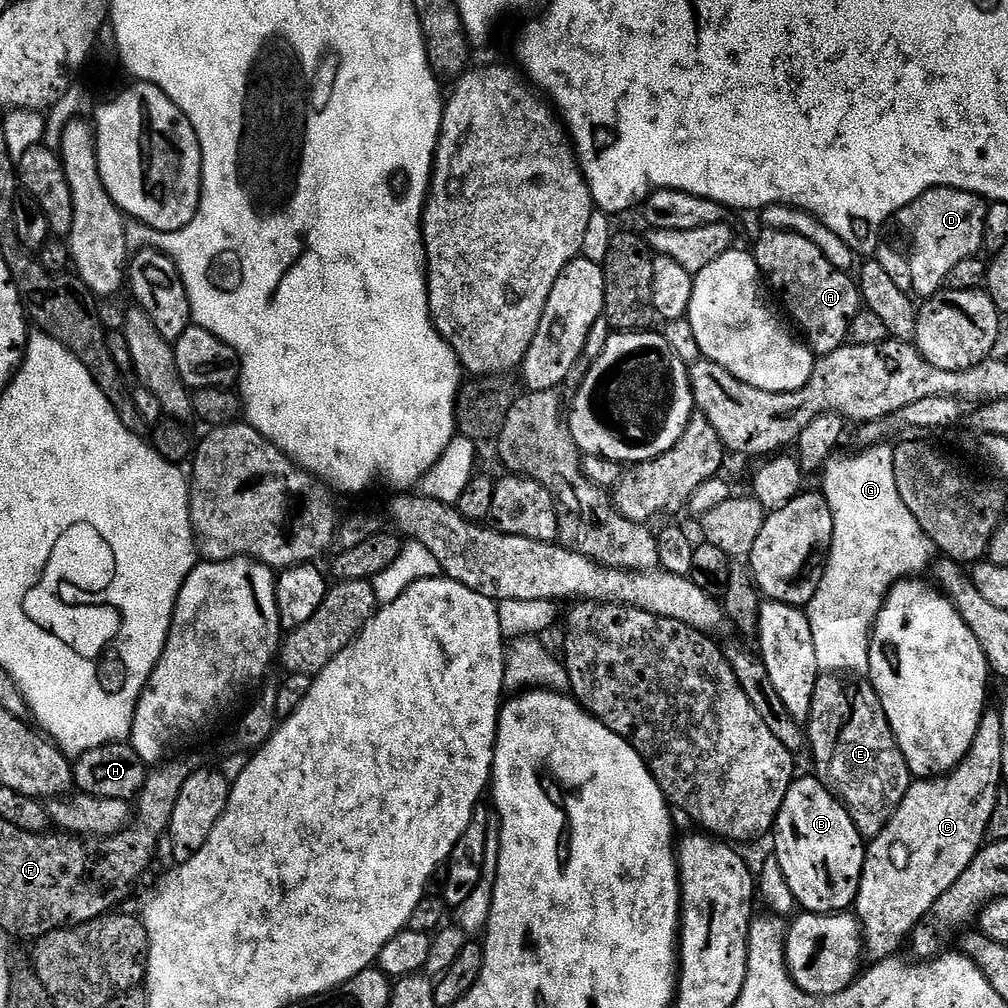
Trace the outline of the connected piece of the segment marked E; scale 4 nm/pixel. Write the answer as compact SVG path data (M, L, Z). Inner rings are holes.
M856 682L856 692L856 702L850 702L848 708L848 714L854 722L844 732L842 740L822 740L822 746L815 755L820 757L821 754L830 754L836 750L834 764L826 765L827 779L837 797L850 809L852 820L861 836L870 838L870 830L880 832L886 826L888 819L882 814L898 810L914 777L896 741L888 716L882 716L884 707L880 695L868 682Z

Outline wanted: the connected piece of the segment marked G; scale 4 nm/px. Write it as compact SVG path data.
M881 442L865 447L857 456L848 456L838 461L836 481L832 484L830 496L832 512L836 515L832 551L828 553L824 570L815 585L812 605L807 605L806 611L812 624L821 673L845 674L860 672L872 664L872 634L888 593L900 581L919 577L920 571L924 567L925 571L933 563L934 545L904 493L900 491L896 454L891 443Z

